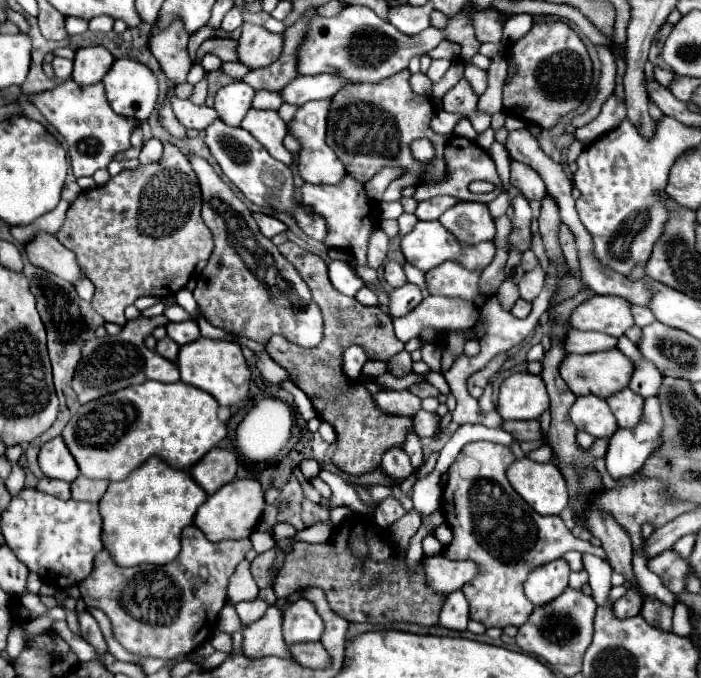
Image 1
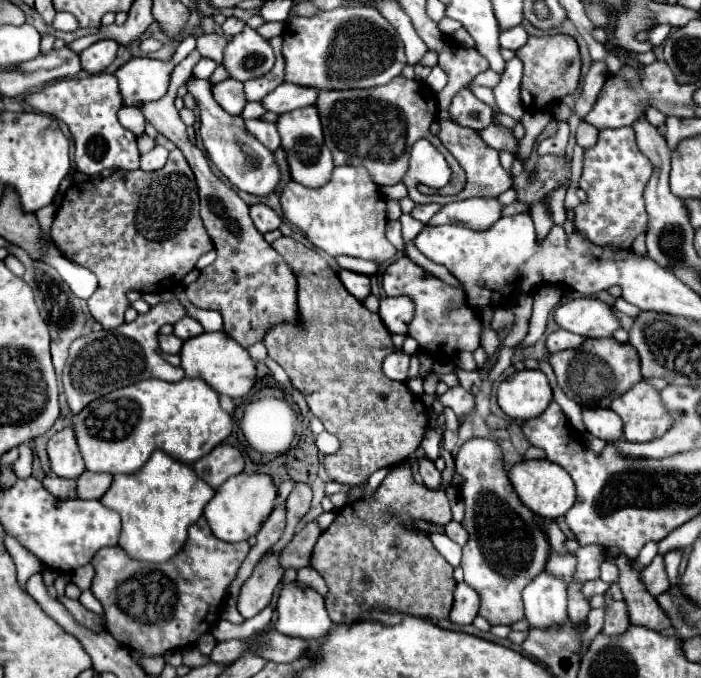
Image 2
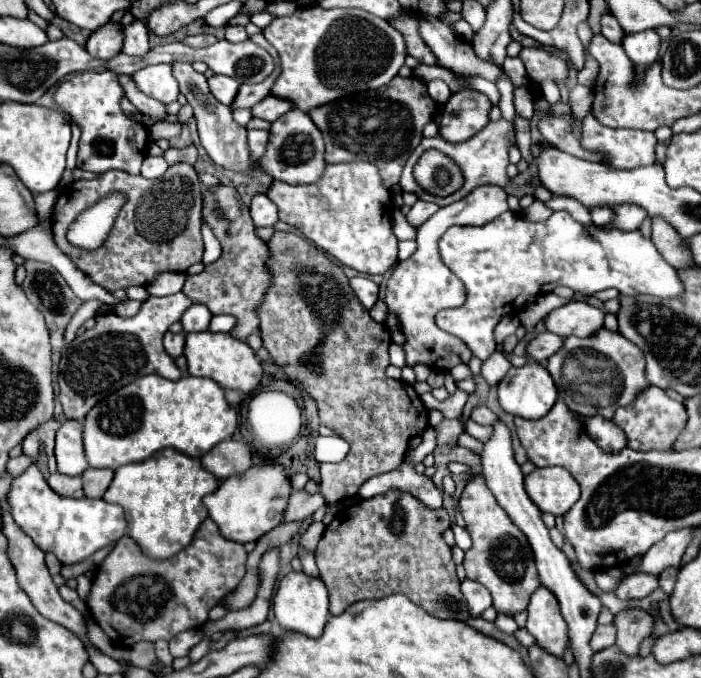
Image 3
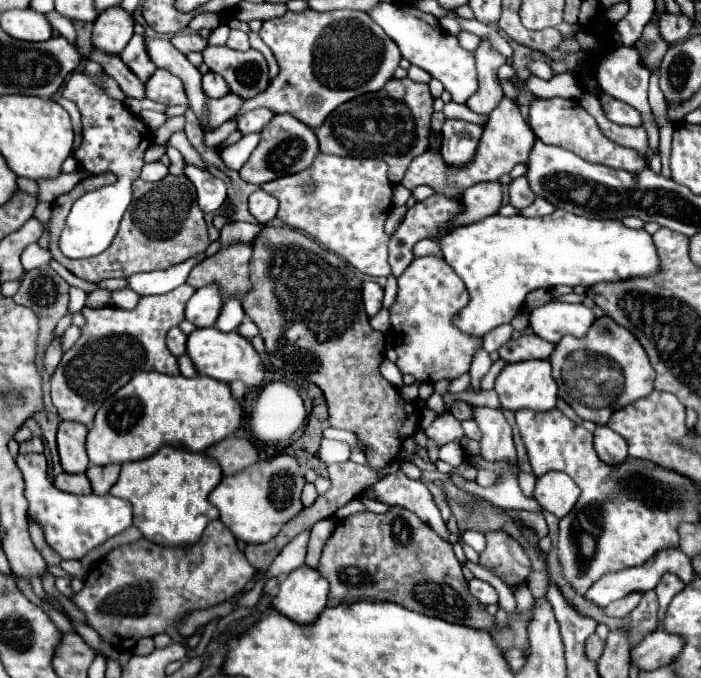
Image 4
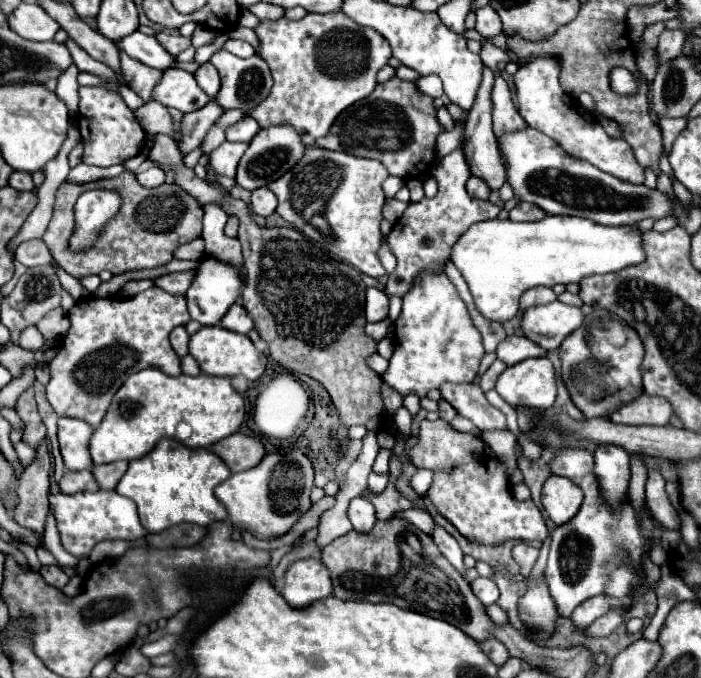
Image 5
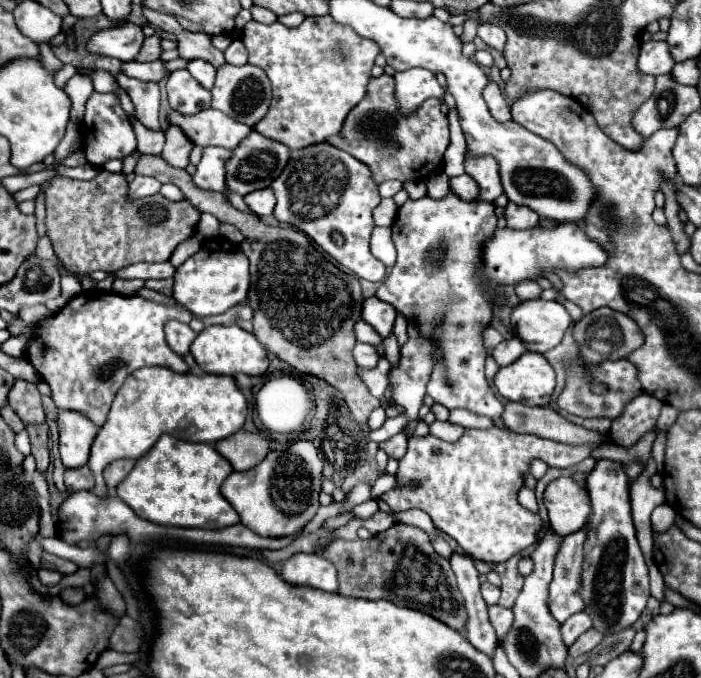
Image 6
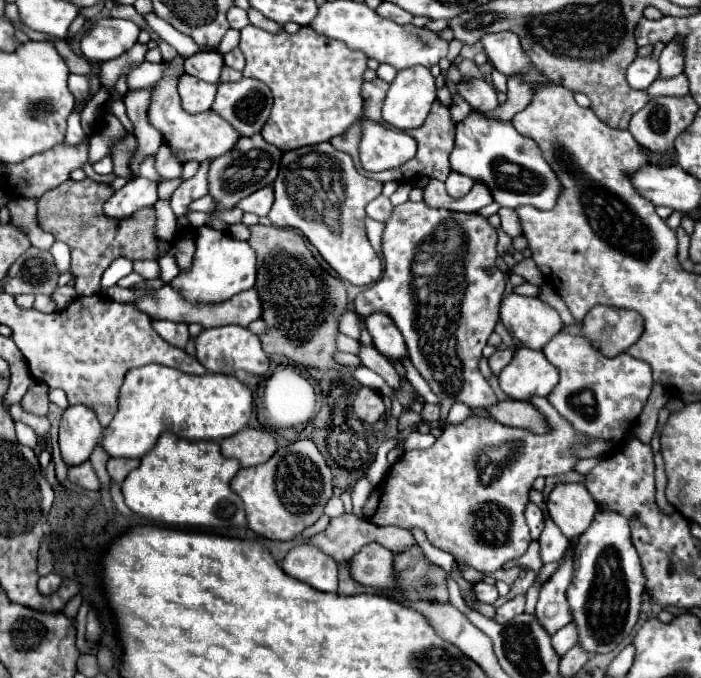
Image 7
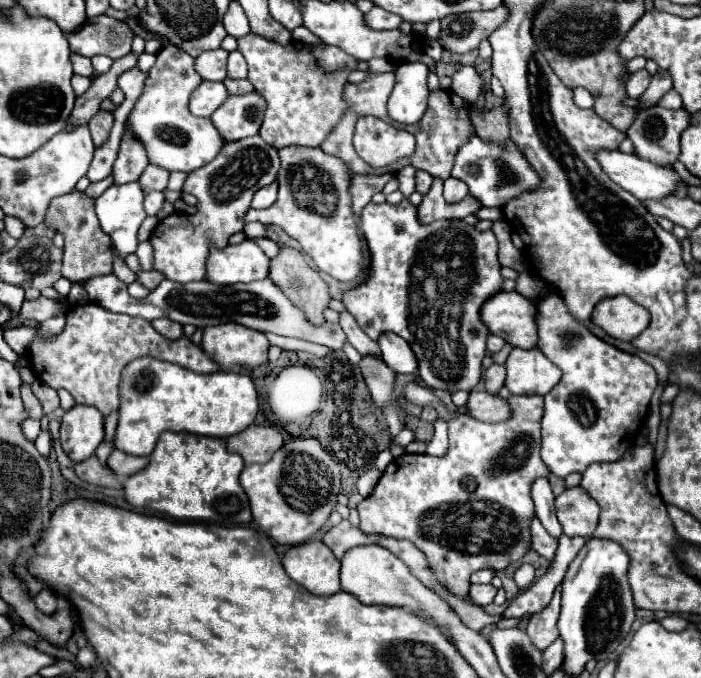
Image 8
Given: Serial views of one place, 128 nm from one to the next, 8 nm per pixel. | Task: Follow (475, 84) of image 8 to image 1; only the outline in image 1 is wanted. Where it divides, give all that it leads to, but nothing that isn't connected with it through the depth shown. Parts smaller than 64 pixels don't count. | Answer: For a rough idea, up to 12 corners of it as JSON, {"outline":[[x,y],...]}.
{"outline":[[448,140],[444,180],[418,184],[418,202],[450,194],[482,202],[468,188],[474,180],[496,186],[500,194],[494,160],[476,142]]}

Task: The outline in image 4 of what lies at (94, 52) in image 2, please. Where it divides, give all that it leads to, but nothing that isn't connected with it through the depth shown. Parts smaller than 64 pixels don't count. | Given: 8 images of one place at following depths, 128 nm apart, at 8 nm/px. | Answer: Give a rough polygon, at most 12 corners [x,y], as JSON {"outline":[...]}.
{"outline":[[120,6],[104,10],[92,46],[120,54],[134,34],[134,18]]}

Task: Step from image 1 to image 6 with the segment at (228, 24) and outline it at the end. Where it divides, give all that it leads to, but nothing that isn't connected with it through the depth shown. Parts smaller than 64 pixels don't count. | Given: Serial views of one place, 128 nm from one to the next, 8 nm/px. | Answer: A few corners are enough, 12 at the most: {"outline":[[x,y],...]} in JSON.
{"outline":[[240,40],[224,50],[228,64],[246,64],[248,52]]}

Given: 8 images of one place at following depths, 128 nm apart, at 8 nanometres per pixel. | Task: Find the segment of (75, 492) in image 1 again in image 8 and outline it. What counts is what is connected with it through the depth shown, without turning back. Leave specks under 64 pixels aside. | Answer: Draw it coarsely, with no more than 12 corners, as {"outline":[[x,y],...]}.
{"outline":[[112,450],[108,468],[122,480],[140,472],[148,458]]}

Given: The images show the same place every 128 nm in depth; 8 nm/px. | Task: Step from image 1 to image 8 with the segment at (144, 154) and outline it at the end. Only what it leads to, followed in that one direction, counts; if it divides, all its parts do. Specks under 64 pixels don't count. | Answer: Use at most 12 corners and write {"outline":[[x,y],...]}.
{"outline":[[138,182],[110,186],[96,216],[122,260],[146,218]]}

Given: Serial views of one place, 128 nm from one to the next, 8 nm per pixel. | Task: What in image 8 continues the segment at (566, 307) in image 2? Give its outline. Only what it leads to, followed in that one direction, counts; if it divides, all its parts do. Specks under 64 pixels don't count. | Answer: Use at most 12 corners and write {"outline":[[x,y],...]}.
{"outline":[[502,290],[482,306],[490,334],[512,346],[538,344],[538,308]]}

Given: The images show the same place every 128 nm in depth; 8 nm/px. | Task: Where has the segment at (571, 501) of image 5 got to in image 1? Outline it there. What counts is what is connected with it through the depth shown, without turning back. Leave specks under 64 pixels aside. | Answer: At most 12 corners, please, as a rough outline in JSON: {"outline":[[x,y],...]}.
{"outline":[[516,460],[512,488],[538,512],[560,514],[568,488],[554,464]]}

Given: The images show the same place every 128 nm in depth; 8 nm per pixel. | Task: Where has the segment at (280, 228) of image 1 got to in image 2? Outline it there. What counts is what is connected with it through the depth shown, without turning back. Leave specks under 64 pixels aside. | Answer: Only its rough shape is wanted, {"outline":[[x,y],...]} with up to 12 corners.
{"outline":[[266,204],[250,206],[260,234],[280,228],[282,218]]}

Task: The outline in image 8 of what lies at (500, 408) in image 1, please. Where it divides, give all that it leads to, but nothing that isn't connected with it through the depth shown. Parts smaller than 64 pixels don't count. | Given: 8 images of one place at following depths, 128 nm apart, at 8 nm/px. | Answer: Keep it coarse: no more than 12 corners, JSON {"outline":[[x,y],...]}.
{"outline":[[538,348],[506,360],[510,394],[548,394],[560,368]]}

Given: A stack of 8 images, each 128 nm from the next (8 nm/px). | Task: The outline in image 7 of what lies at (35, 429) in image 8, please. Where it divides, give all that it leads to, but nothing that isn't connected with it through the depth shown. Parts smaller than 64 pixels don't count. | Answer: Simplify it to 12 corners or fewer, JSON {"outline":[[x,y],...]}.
{"outline":[[16,422],[16,438],[36,448],[36,434],[30,426]]}

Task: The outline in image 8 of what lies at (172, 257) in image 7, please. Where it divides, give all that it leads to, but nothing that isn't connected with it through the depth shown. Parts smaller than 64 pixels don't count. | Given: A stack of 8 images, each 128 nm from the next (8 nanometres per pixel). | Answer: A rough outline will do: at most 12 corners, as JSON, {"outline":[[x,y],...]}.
{"outline":[[156,270],[140,272],[138,282],[154,290],[164,276]]}

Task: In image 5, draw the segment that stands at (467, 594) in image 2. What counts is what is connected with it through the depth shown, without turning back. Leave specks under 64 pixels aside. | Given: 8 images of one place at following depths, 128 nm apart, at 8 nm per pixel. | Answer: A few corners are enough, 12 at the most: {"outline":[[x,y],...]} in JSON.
{"outline":[[476,578],[470,586],[484,606],[498,600],[498,586],[488,578]]}

